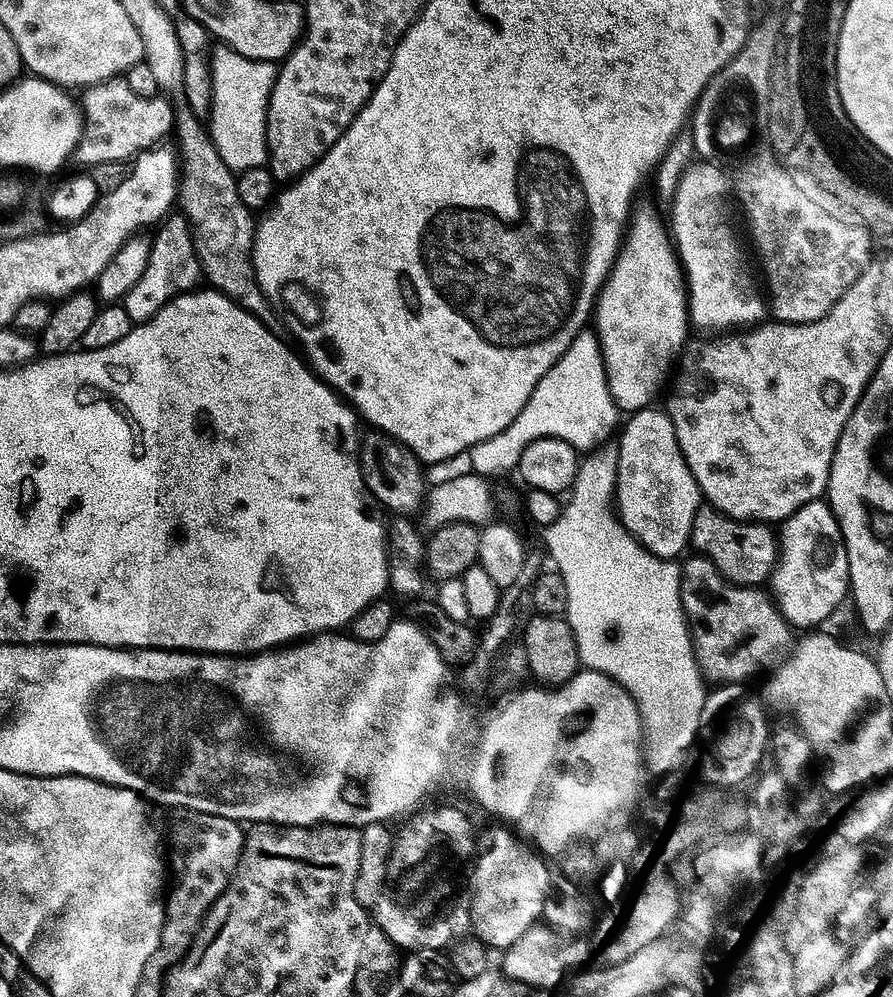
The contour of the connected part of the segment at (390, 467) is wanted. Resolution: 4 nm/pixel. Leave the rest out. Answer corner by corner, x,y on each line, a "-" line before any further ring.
375,430
369,431
360,445
360,475
364,478
365,489
372,492
371,499
389,508
396,516
415,517
426,503
426,487
424,488
425,465
405,444
399,444
391,436

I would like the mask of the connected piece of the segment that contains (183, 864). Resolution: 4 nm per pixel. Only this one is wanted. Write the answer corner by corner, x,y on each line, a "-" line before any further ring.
180,810
175,813
172,820
172,856
170,852
170,872
176,875
176,885
171,885
166,896
166,911
164,913
164,952
173,960
180,964
184,959
189,959
196,943
196,937
200,935
201,928
204,927
204,920
208,917
208,912
217,904
228,887
232,885
232,880
236,876
236,871
240,868
240,860
244,857
244,842
246,832
237,821
230,818
222,818
214,814
205,812
190,812

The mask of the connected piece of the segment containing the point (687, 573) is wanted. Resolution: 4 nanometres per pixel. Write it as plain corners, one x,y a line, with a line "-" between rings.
699,554
689,555
683,563
679,565
680,601
690,625
696,665
709,685
743,685
743,680
767,664
785,659
794,644
794,629
763,587
739,588
728,583
714,564

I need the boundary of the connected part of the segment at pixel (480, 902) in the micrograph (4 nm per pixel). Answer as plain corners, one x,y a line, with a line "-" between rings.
496,827
500,828
490,829
484,840
482,836
482,847
474,860
476,873
470,876
472,918
477,940
481,940
489,950
507,950
522,942
522,938
526,938
531,928
537,927
544,920
544,908
552,894
554,875
552,876
551,870
548,869
549,861
535,847
525,843
511,827

